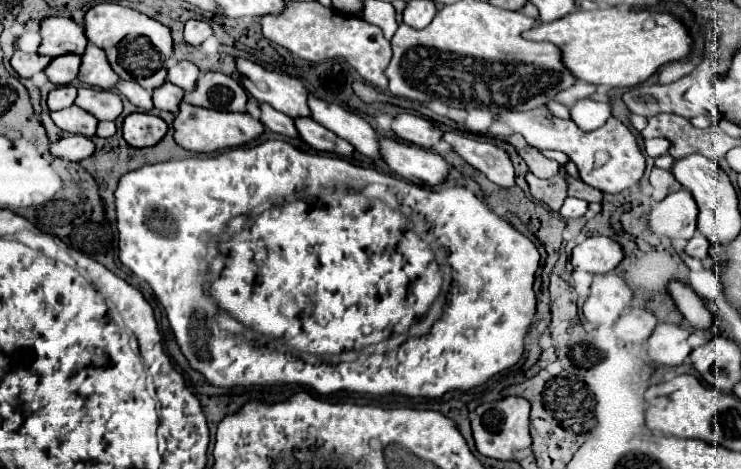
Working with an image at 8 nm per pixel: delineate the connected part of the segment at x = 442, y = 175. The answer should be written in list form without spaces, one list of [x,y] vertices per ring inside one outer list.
[[[377,134],[377,140],[381,158],[397,176],[421,186],[437,186],[447,178],[449,166],[439,154],[429,150],[425,152],[415,144],[407,144],[399,138],[389,138],[383,134]]]

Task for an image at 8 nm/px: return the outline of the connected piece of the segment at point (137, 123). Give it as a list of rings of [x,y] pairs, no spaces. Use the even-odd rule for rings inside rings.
[[[133,112],[123,120],[123,138],[129,146],[155,146],[167,134],[167,124],[159,116]]]

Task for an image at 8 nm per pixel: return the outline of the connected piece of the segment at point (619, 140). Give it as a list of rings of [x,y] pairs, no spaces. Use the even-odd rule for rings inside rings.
[[[537,108],[531,112],[505,112],[497,116],[499,122],[505,122],[513,128],[513,132],[521,134],[531,146],[539,150],[561,150],[565,152],[579,170],[579,178],[601,190],[603,194],[617,194],[633,184],[637,184],[645,172],[645,156],[639,148],[637,136],[617,118],[609,118],[601,128],[593,132],[583,132],[571,118],[563,120],[553,116],[553,112],[545,108]]]

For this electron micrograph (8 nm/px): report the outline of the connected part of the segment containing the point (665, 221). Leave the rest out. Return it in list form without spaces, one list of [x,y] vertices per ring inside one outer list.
[[[687,188],[667,194],[645,214],[647,228],[659,236],[689,240],[697,230],[697,204]]]

